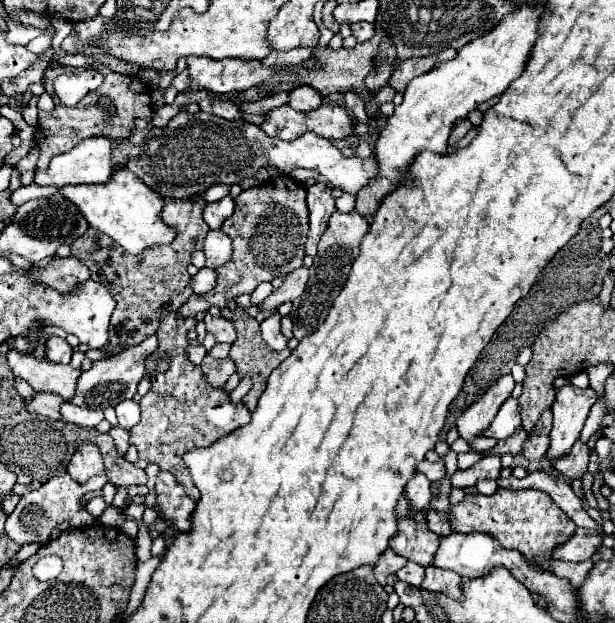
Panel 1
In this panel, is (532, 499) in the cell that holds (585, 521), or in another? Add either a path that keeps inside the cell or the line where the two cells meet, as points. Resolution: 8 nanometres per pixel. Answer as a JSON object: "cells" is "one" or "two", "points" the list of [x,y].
{"cells":"two","points":[[499,487],[509,489],[533,488],[545,491],[577,527]]}

